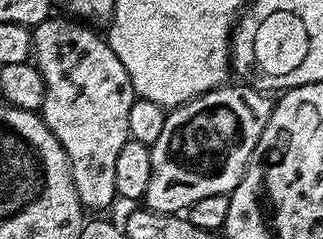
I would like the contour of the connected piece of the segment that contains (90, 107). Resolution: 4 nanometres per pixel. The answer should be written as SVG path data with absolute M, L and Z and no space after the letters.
M50 18L31 29L32 63L43 78L45 93L39 115L59 138L69 159L75 190L82 205L109 208L118 199L115 190L115 162L119 150L130 140L128 118L135 93L123 62L115 58L108 39L88 24L72 18Z

